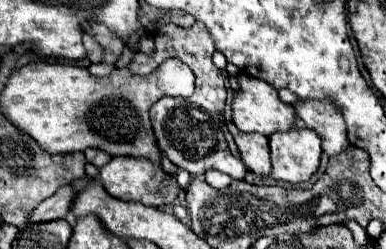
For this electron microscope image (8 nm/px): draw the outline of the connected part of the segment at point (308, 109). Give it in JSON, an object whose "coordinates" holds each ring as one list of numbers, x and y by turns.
{"coordinates":[[296,101,296,115,322,139,322,149,332,157,348,147,346,123,340,111,326,101]]}

